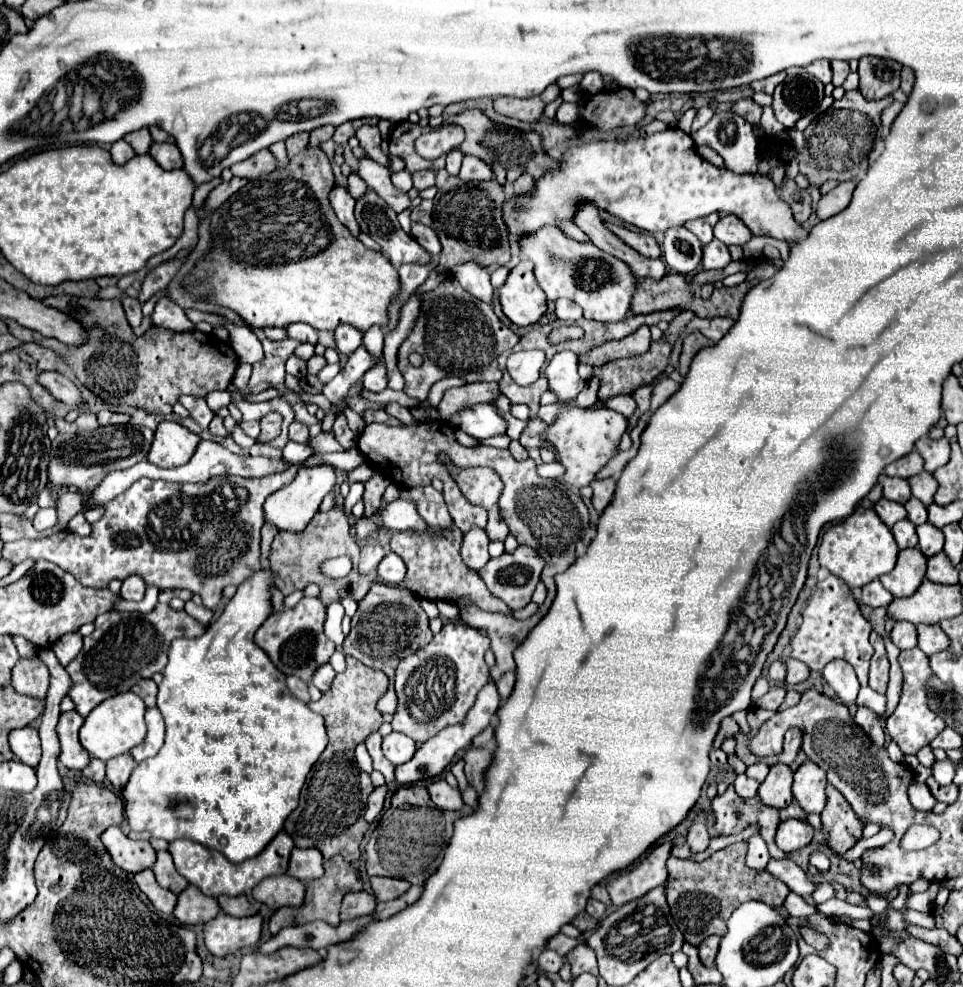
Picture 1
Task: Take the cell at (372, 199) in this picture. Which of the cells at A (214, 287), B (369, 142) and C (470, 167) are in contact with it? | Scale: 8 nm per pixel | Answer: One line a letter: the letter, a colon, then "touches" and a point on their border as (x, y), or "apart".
A: touches (388, 260)
B: apart
C: apart

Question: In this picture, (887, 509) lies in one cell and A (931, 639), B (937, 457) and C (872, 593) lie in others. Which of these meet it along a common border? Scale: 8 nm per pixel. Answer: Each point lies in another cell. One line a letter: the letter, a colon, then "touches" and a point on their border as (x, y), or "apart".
A: apart
B: apart
C: apart

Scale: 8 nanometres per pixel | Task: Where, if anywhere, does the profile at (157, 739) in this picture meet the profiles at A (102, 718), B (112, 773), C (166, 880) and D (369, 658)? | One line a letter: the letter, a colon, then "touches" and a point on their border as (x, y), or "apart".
A: touches (145, 734)
B: touches (133, 757)
C: apart
D: apart

